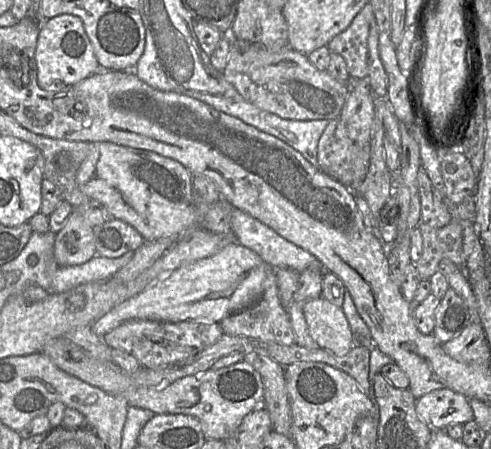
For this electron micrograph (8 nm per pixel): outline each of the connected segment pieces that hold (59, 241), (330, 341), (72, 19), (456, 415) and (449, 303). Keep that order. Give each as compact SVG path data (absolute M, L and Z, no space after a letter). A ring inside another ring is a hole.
M73 210L56 234L55 261L60 266L76 266L86 263L96 254L93 227L78 211Z
M318 297L302 304L302 311L309 334L319 348L344 356L356 344L341 307Z
M72 14L59 15L43 22L38 35L35 60L36 78L42 89L50 89L57 85L73 85L100 69L82 20Z
M449 388L433 390L415 402L418 416L433 429L444 429L450 424L465 424L474 419L469 399Z
M449 287L435 312L433 335L440 343L458 336L470 325L470 311L464 300Z

